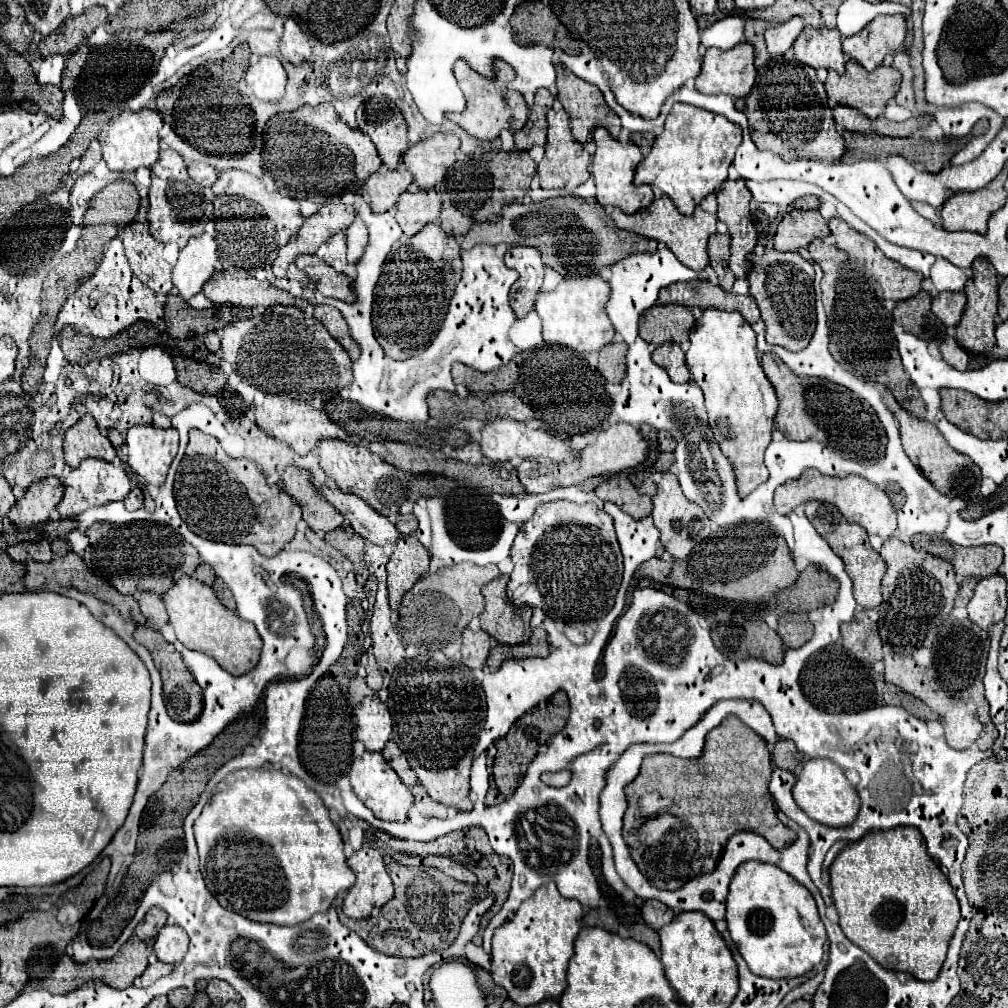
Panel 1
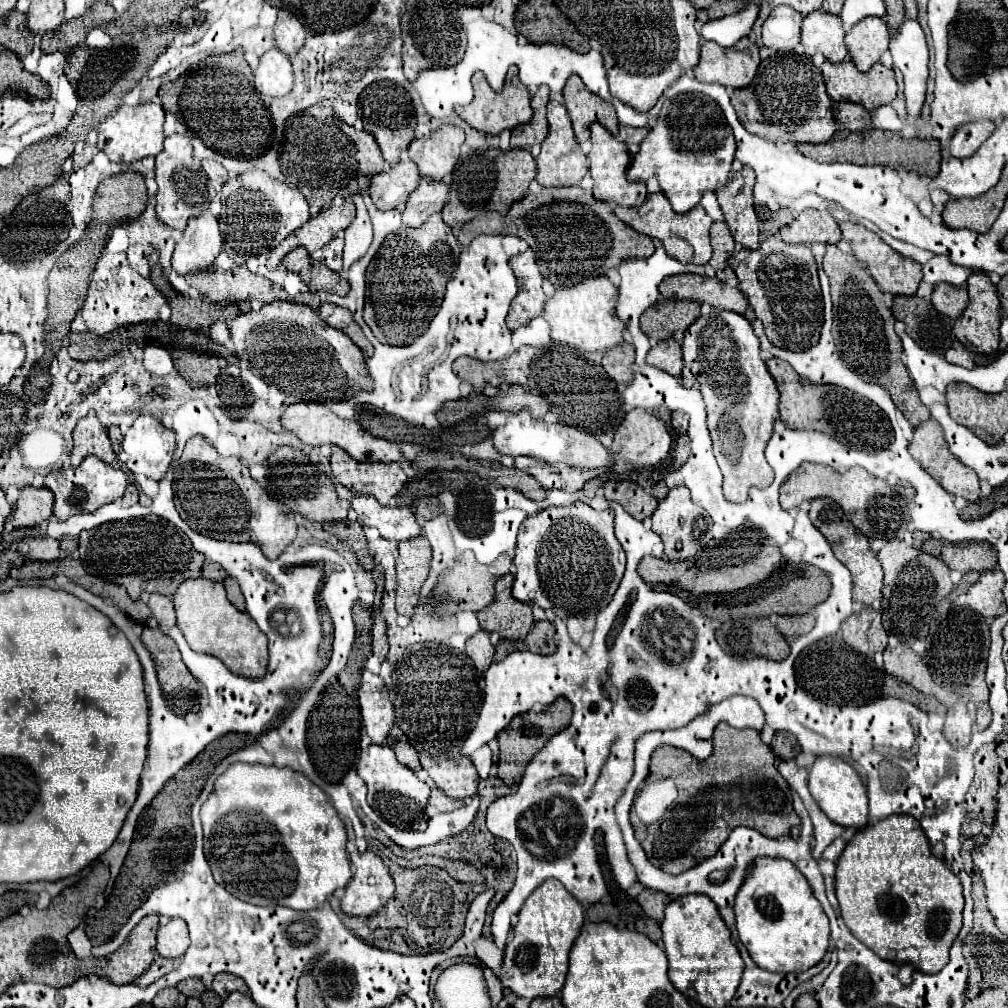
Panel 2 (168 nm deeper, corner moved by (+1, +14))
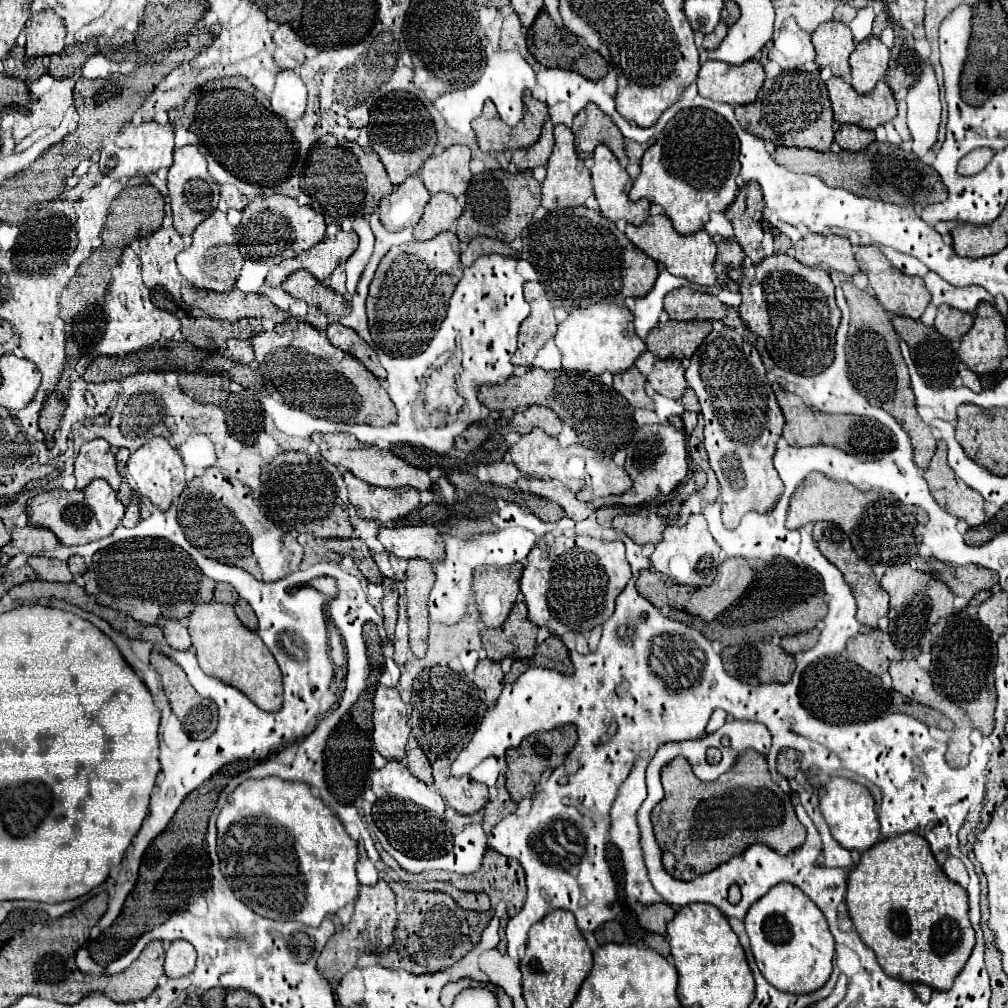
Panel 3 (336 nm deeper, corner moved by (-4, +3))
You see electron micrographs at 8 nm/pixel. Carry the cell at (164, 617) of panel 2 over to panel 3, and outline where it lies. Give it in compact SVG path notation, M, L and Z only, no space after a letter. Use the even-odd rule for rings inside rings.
M165 620L163 622L163 634L165 634L165 640L169 642L171 648L175 648L175 650L189 650L191 648L189 632L181 622Z

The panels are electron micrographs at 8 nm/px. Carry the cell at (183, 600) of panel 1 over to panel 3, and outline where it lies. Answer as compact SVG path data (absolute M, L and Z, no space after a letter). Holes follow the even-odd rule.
M219 602L199 604L195 612L189 616L189 634L193 640L197 660L205 674L219 678L221 682L241 690L265 712L281 710L283 704L281 670L273 654L263 644L263 640L239 622L233 606Z

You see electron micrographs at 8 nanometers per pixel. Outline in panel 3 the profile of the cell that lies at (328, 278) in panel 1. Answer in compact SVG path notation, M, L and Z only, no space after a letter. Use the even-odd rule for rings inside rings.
M295 272L291 274L281 288L291 294L293 298L305 300L307 304L319 308L323 314L333 314L333 316L347 316L349 314L349 302L335 294L331 288L325 288L319 284L313 276L307 276L307 272Z

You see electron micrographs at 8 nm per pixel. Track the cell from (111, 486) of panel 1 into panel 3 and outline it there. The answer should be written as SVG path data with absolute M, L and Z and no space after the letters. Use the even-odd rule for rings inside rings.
M95 480L83 490L65 492L59 488L51 492L41 492L27 502L25 512L29 518L29 526L51 530L63 546L81 546L109 536L119 526L125 514L125 506L117 500L115 490L107 482Z

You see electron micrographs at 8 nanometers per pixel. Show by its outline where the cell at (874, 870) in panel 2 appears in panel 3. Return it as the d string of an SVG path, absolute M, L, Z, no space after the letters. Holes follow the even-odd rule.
M899 834L895 838L881 840L863 852L861 862L849 872L845 902L857 934L875 952L883 972L901 982L949 990L975 946L975 930L969 922L967 892L945 876L931 854L929 842L917 834Z

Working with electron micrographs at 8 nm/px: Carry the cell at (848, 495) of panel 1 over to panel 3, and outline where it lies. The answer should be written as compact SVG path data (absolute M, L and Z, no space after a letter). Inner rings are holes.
M811 472L791 496L787 512L787 528L799 530L807 522L833 522L851 540L859 558L869 564L907 564L919 556L921 532L909 506L901 504L889 492L859 492L849 482L835 482L821 472Z

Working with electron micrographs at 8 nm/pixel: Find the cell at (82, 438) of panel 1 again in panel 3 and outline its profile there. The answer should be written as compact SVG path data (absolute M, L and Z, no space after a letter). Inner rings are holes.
M97 438L81 446L81 452L75 460L75 478L79 490L83 490L87 484L91 484L97 478L109 482L113 490L119 490L121 476L117 472L111 446L105 440Z

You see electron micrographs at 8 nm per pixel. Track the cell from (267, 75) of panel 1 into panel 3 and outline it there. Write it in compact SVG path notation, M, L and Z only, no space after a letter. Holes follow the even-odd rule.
M283 70L277 76L271 94L271 108L287 120L299 120L307 110L307 88L295 70Z

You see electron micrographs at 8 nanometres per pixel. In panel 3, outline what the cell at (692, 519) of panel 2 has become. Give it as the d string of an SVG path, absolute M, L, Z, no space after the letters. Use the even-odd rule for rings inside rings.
M691 514L685 526L669 526L663 532L663 540L655 546L651 564L657 572L665 574L675 584L689 584L701 588L701 586L709 586L716 576L717 562L709 558L709 554L719 554L719 546L711 538L711 532L707 530L707 522L699 520L699 514Z

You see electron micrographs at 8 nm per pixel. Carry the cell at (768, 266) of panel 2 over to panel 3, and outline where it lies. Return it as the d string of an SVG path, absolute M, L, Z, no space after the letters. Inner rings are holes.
M775 254L767 256L759 266L731 270L729 276L741 286L741 320L751 332L765 338L767 352L777 366L787 372L813 376L832 364L841 310L835 304L835 286L829 272L803 266L793 256Z

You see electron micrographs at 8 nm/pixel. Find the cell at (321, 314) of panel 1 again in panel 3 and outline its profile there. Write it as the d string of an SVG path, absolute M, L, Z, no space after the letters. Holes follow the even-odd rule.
M329 324L327 338L329 338L329 342L333 346L337 346L339 350L355 356L359 362L363 362L379 380L385 380L387 378L387 372L379 364L379 358L377 358L375 350L365 340L361 340L355 330L345 328L341 324Z

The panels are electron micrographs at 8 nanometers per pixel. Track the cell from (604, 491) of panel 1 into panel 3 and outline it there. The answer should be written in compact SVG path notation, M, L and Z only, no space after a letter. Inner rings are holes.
M643 508L639 512L627 512L623 516L613 518L613 528L621 530L625 536L629 536L635 544L657 544L661 540L661 532L665 530L665 524L657 518L653 510Z

